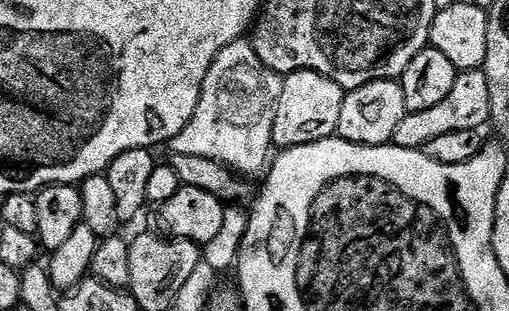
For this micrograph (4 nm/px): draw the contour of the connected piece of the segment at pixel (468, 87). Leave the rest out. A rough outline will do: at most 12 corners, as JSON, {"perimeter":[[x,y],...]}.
{"perimeter":[[485,70],[463,71],[444,101],[407,113],[393,146],[417,151],[490,121]]}

